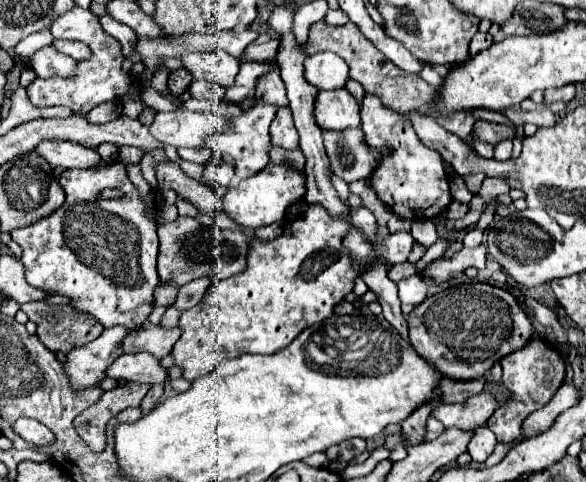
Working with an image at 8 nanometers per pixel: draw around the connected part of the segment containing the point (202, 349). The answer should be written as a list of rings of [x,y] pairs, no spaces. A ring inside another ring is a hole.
[[[308,205],[306,213],[286,225],[278,239],[268,243],[252,241],[246,271],[212,283],[202,301],[182,313],[180,329],[184,333],[172,347],[172,357],[182,367],[184,379],[194,381],[210,373],[222,359],[234,359],[244,353],[272,355],[290,345],[306,327],[330,317],[334,305],[352,291],[352,283],[358,277],[354,261],[342,249],[342,237],[350,225],[374,241],[382,265],[408,259],[414,243],[412,235],[400,231],[380,239],[378,221],[365,207],[352,209],[350,217],[342,221],[342,217],[330,217],[322,205]]]

